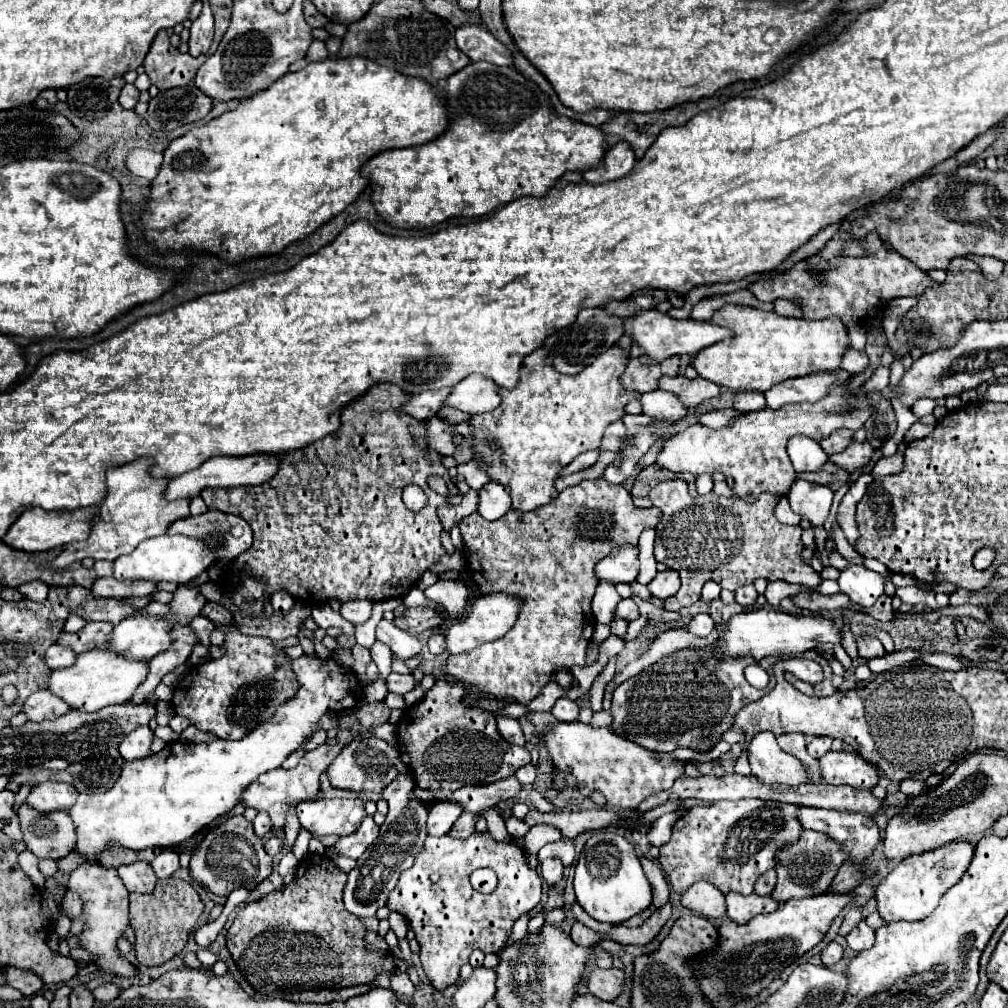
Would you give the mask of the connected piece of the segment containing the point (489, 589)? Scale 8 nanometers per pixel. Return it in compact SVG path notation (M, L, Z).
M602 477L596 479L596 481L582 481L580 485L574 485L574 487L568 487L564 489L562 493L558 493L546 507L538 507L530 513L522 513L522 511L508 511L506 515L502 515L498 521L486 521L482 519L476 511L468 517L464 517L460 521L460 531L462 531L462 541L464 541L464 559L466 559L466 569L478 589L480 595L488 595L488 593L510 593L510 595L518 595L520 601L522 601L522 609L518 613L518 619L514 623L514 627L498 641L492 641L492 643L484 643L480 645L478 649L470 651L470 653L462 653L458 657L450 657L448 663L446 663L446 673L452 681L456 683L462 683L466 687L476 687L480 689L482 693L488 693L488 695L494 695L494 697L504 697L504 699L514 699L522 705L528 705L532 699L536 699L542 689L546 687L546 683L552 681L554 673L558 673L560 669L572 669L572 667L586 667L586 649L588 649L588 643L592 641L592 633L584 633L584 625L586 623L592 623L592 631L594 631L594 617L592 617L592 609L590 609L590 603L592 603L592 597L594 597L594 591L596 591L596 577L594 577L594 565L604 559L606 555L612 553L612 549L620 547L620 545L638 545L638 537L644 529L650 529L650 527L656 527L660 522L662 513L658 508L641 509L632 503L632 495L626 493L626 489L622 485L608 485Z

